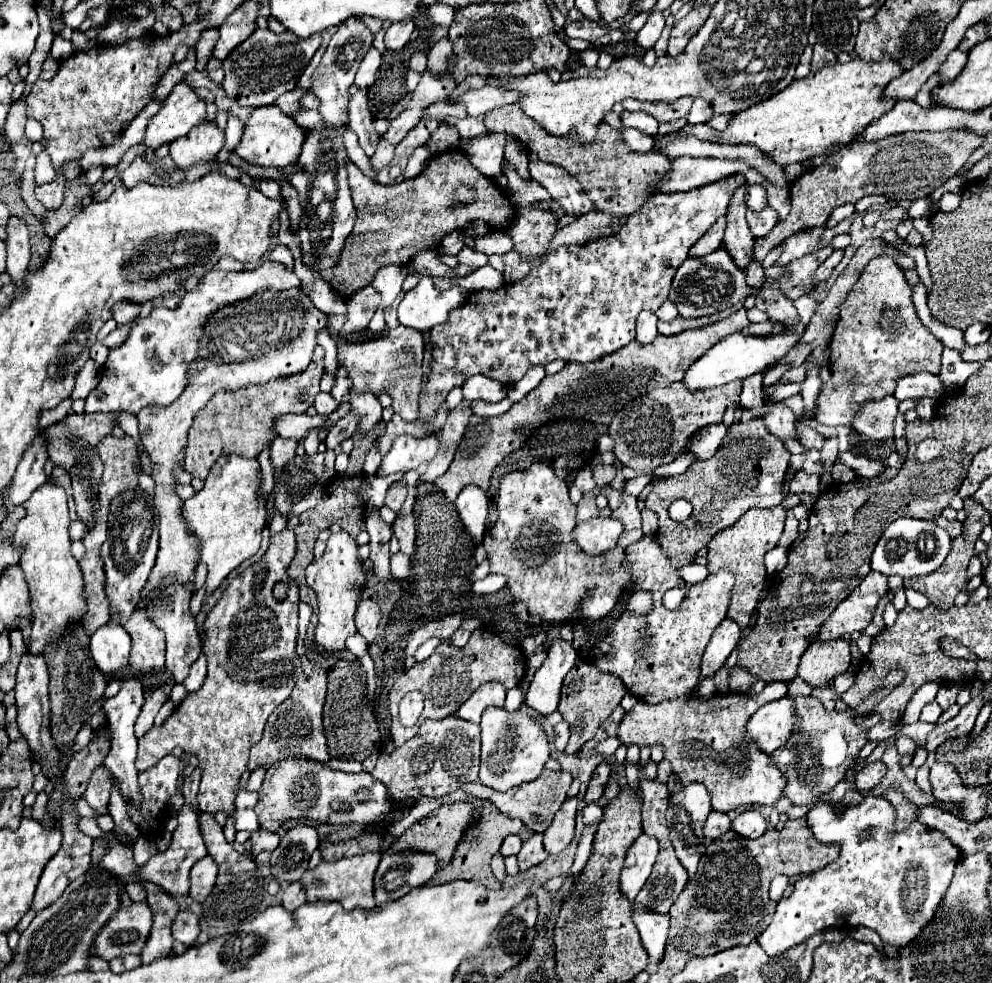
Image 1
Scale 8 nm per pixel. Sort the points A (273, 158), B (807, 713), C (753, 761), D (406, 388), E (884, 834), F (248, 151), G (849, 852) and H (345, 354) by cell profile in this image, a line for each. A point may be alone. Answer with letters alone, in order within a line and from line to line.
A F
B
C
D H
E G

